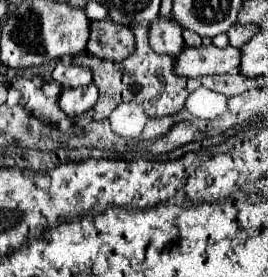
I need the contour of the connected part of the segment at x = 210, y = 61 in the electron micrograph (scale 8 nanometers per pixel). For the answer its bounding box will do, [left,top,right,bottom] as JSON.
[173,45,239,77]

